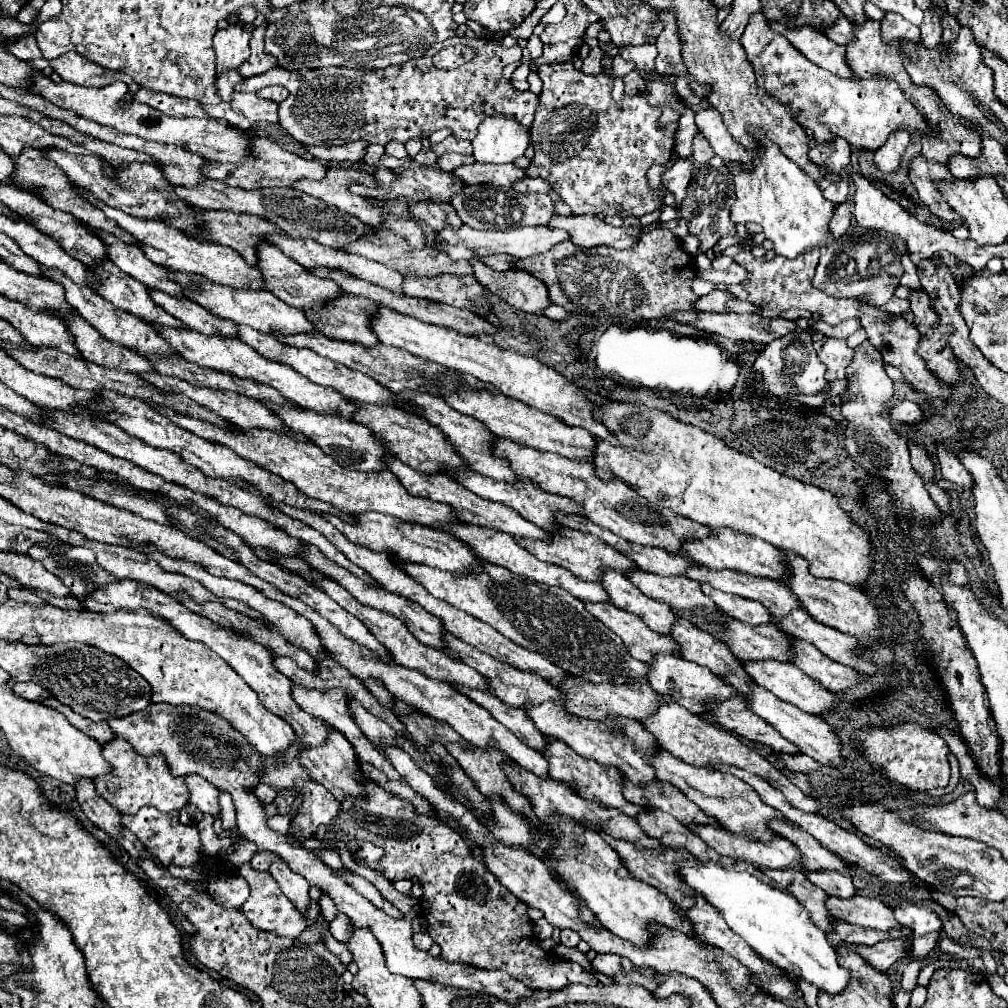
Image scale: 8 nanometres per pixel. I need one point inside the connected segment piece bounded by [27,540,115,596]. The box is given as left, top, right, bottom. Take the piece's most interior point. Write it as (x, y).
(76, 566)

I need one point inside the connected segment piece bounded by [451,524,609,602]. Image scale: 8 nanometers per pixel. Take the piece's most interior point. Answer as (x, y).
(495, 547)

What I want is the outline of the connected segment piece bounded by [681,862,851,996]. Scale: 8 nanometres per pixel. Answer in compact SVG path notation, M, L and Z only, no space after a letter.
M697 862L681 870L685 882L715 906L725 922L737 932L759 956L793 974L797 980L807 980L819 992L835 996L847 990L851 972L837 960L835 948L827 942L825 932L813 924L803 904L793 896L763 884L749 872L727 872L715 862Z

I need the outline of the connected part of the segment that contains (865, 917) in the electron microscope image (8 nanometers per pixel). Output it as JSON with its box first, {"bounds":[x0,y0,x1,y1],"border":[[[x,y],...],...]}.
{"bounds":[827,894,903,932],"border":[[[855,894],[853,898],[827,898],[827,910],[831,916],[837,920],[857,924],[863,928],[873,928],[873,930],[883,930],[889,932],[893,928],[903,928],[893,916],[893,910],[883,904],[881,900],[875,898],[863,898]]]}

